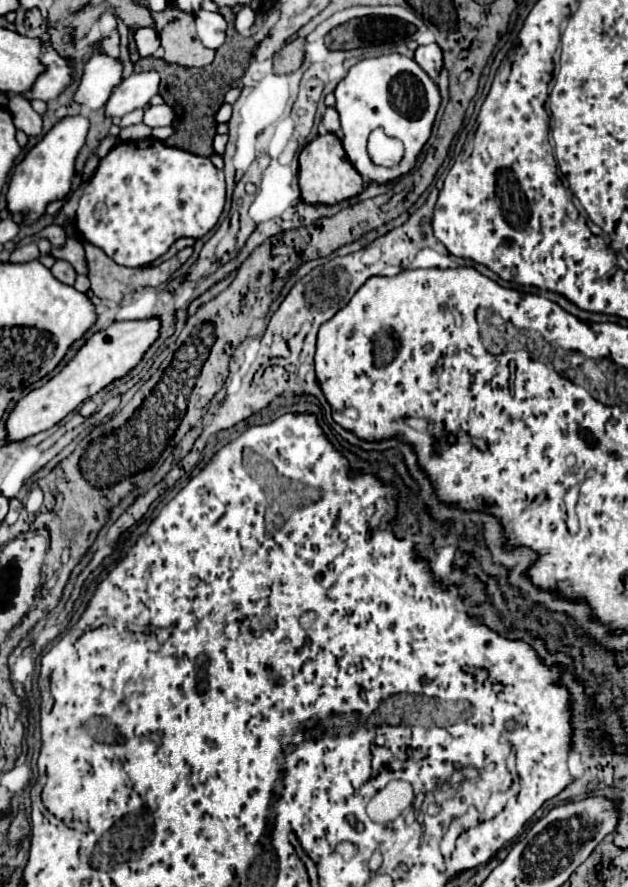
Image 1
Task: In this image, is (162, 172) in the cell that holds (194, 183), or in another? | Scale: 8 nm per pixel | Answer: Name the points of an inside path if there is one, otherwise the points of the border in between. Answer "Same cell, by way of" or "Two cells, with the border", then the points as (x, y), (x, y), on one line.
Same cell, by way of (178, 175)

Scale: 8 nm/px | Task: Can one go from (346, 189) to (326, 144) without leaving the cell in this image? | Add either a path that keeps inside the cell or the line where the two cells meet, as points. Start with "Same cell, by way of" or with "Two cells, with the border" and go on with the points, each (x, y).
Same cell, by way of (324, 170)

